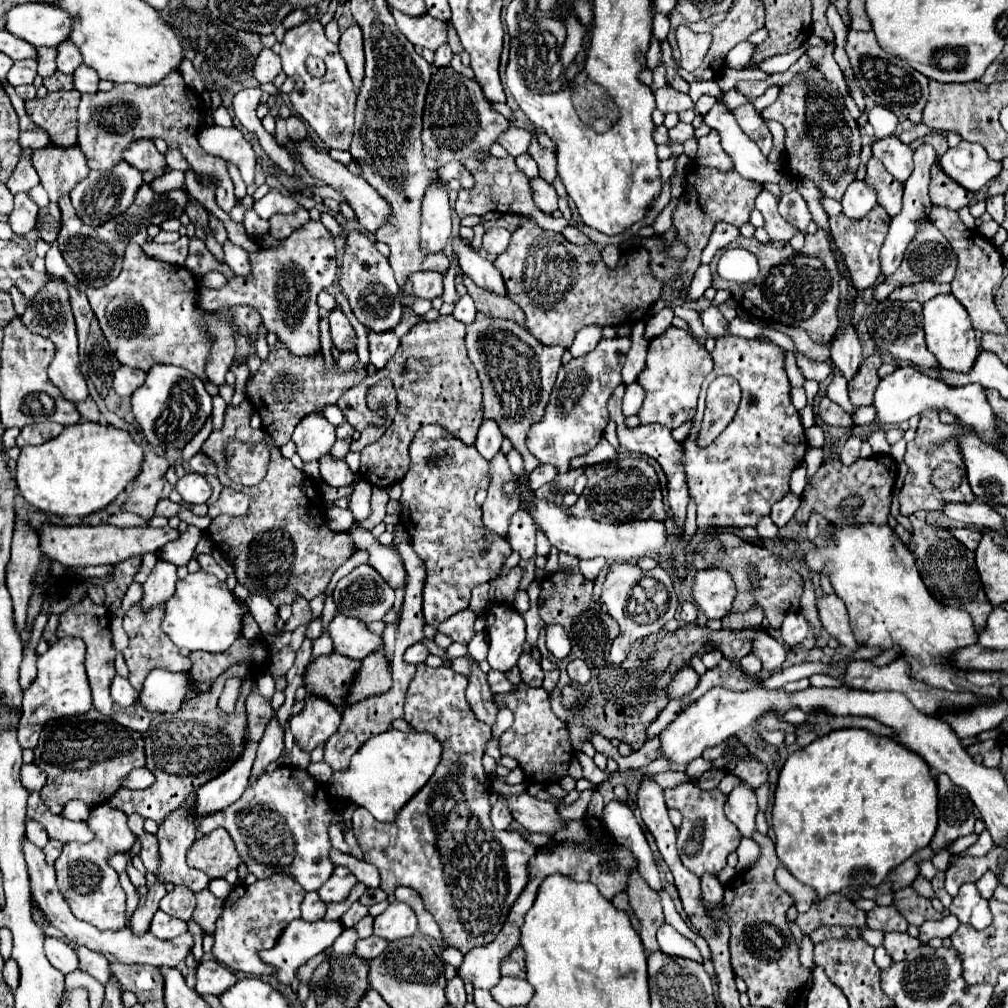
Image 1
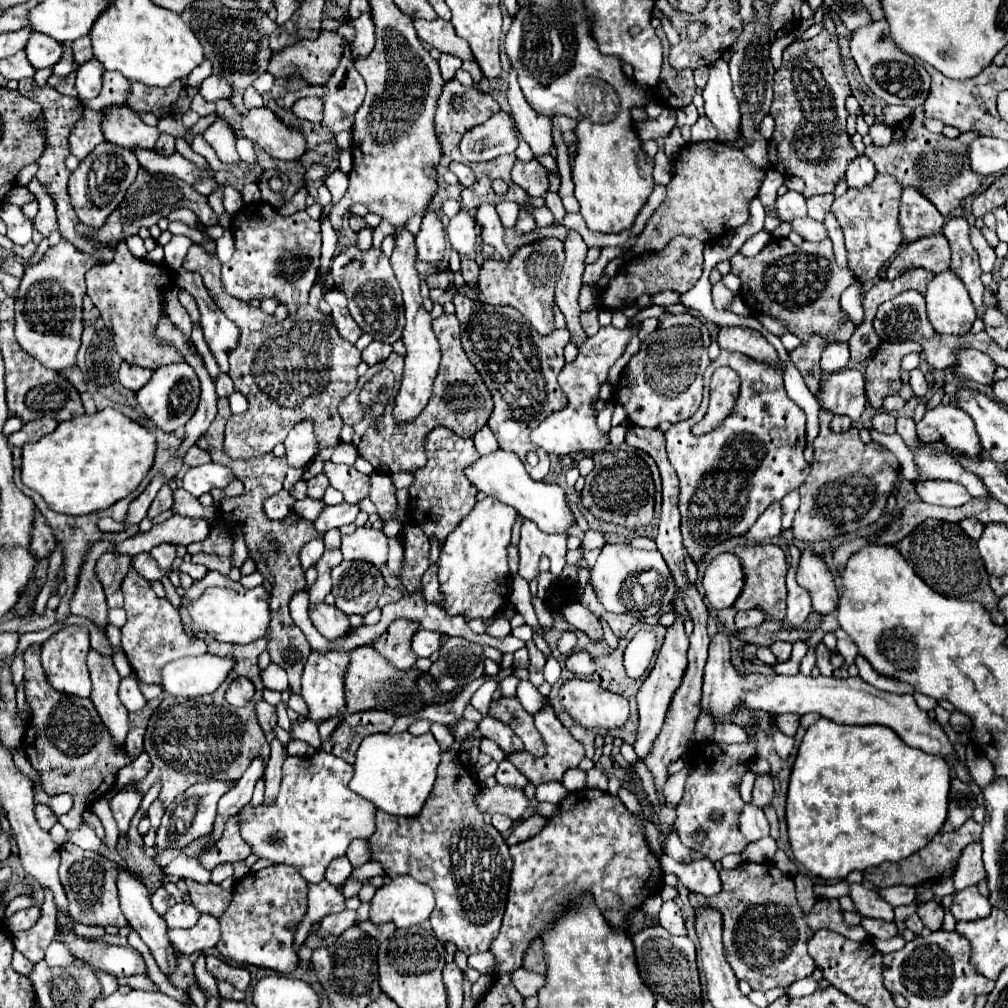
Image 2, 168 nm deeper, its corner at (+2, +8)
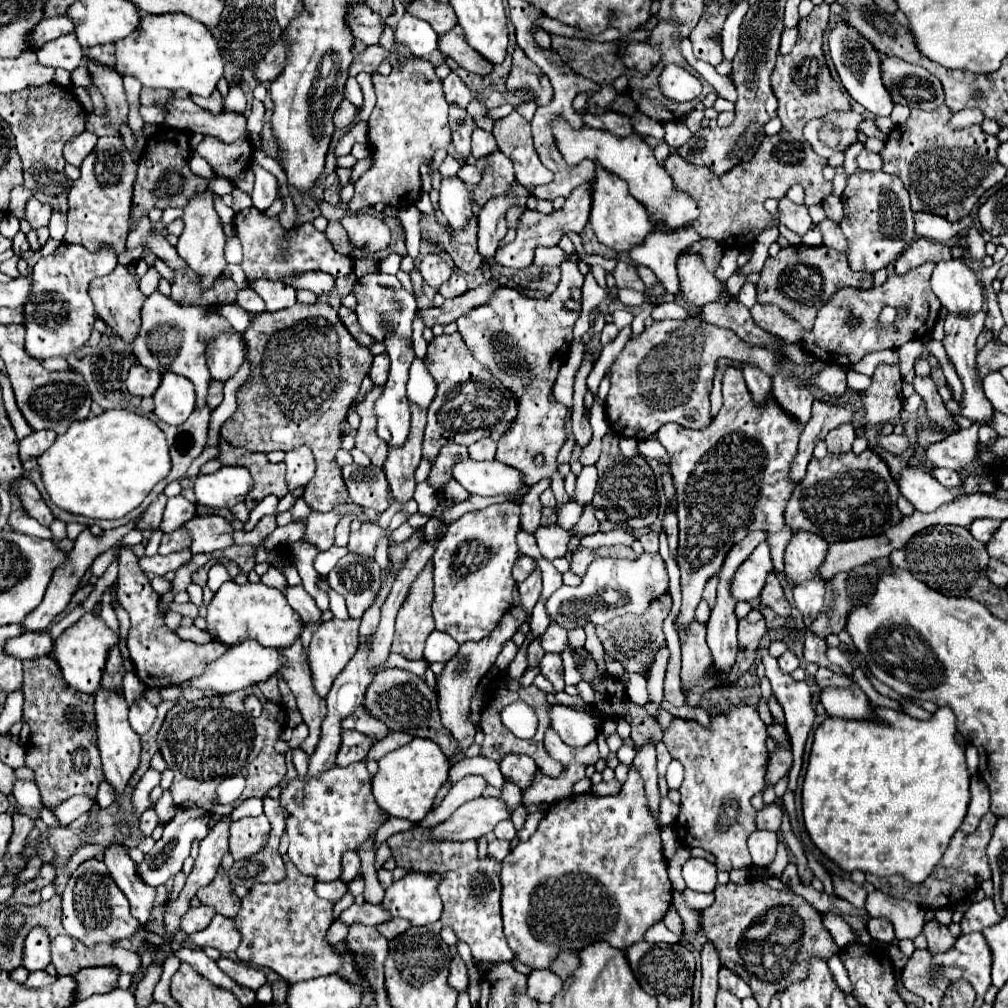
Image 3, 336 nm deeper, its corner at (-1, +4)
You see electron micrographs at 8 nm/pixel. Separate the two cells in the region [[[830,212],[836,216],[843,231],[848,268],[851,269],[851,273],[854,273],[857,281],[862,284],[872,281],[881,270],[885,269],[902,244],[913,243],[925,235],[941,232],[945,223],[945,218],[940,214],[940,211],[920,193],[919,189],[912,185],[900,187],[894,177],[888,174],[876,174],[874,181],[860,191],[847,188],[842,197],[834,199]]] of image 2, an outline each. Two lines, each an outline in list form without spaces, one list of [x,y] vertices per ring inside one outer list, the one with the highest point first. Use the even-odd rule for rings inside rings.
[[[876,174],[870,185],[860,191],[847,188],[842,197],[835,198],[830,212],[842,228],[848,257],[848,268],[862,284],[872,281],[886,268],[901,245],[903,238],[898,226],[899,201],[903,187],[891,175]]]
[[[909,185],[902,189],[898,226],[903,244],[913,243],[925,235],[941,232],[945,218],[919,189]]]

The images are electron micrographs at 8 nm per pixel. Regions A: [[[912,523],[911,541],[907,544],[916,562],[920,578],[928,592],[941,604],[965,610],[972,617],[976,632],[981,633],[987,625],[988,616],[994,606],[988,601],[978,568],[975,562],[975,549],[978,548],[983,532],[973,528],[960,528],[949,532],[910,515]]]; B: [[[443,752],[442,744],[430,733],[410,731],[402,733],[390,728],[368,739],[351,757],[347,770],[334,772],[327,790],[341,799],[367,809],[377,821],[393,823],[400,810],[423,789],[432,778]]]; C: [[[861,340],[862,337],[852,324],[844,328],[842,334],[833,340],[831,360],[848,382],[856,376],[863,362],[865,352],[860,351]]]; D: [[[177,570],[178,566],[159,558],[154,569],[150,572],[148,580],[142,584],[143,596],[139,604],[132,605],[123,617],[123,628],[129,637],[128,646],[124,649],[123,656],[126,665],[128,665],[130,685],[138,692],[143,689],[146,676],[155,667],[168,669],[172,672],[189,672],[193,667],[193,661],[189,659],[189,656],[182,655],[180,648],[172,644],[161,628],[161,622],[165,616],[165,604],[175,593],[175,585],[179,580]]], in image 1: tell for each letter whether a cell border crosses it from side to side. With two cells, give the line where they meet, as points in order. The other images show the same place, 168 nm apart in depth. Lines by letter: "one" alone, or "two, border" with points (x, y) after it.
A: two, border (953, 532), (952, 534), (965, 547), (974, 552)
B: one
C: one
D: two, border (139, 603), (143, 608), (152, 607), (159, 603), (164, 604)

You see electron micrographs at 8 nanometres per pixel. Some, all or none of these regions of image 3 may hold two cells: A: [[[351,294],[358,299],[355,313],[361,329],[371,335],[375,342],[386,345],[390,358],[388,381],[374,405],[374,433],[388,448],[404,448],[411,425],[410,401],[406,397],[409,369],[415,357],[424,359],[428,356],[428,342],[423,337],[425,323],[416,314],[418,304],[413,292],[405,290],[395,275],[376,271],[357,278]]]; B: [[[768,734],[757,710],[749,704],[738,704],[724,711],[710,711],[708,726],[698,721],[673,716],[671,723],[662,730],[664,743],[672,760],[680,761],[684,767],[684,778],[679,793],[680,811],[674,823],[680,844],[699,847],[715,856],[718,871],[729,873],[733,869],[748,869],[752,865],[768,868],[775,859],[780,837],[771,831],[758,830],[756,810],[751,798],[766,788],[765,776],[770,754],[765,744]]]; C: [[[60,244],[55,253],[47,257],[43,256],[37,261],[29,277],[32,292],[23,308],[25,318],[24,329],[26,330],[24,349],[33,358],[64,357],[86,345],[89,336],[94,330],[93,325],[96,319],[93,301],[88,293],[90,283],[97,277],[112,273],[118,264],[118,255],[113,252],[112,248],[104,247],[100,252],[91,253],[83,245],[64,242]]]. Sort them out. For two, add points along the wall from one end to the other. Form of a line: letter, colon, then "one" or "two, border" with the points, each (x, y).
A: two, border (416, 314), (410, 324), (410, 342), (412, 344), (412, 351), (416, 356)
B: two, border (757, 830), (747, 840), (747, 850), (753, 864)
C: one

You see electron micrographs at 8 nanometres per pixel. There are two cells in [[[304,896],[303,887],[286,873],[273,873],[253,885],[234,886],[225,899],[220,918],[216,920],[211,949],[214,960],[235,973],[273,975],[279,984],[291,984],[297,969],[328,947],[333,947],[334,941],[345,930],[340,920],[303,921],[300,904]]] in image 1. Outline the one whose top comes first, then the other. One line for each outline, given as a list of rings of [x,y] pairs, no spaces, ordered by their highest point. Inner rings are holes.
[[[273,873],[267,879],[259,879],[253,885],[238,884],[226,897],[224,909],[216,920],[214,930],[214,960],[225,965],[227,969],[250,976],[272,976],[274,968],[261,961],[260,952],[272,949],[285,926],[301,918],[300,904],[306,891],[296,880],[286,873]]]
[[[302,918],[295,919],[285,926],[284,932],[272,949],[261,951],[260,958],[265,964],[270,964],[274,968],[273,977],[279,984],[289,985],[293,982],[297,969],[305,966],[306,961],[312,960],[319,953],[328,947],[333,947],[334,941],[345,930],[340,920],[324,920],[316,922],[303,921]]]

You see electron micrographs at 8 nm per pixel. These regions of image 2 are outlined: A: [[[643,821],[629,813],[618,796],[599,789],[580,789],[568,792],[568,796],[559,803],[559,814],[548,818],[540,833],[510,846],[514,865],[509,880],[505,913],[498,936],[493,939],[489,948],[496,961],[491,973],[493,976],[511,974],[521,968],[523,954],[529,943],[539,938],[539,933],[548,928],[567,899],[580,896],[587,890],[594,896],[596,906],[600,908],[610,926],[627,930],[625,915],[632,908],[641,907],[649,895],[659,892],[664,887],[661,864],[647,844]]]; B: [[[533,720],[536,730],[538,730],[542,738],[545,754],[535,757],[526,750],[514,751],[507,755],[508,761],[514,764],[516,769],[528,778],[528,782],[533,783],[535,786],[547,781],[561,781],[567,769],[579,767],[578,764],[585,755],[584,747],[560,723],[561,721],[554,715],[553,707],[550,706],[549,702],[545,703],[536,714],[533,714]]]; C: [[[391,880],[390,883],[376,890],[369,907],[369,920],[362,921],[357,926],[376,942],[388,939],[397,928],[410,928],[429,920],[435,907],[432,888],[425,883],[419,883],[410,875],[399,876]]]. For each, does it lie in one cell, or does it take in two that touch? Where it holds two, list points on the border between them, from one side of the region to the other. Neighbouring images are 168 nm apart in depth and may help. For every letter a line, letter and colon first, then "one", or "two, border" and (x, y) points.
A: one
B: one
C: two, border (368, 920), (375, 924), (389, 922), (396, 928)

